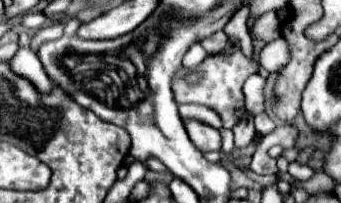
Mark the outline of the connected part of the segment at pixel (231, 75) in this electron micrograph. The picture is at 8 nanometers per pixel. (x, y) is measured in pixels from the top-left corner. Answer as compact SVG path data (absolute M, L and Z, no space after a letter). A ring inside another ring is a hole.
M251 34L251 44L253 44L253 56L251 58L247 58L243 52L233 52L227 56L215 54L215 56L207 56L195 70L187 70L185 66L181 66L179 72L173 76L173 82L171 82L171 88L175 92L175 102L177 104L195 102L195 104L203 104L207 108L213 108L221 116L223 128L233 128L241 120L241 116L245 114L245 102L243 102L241 88L251 74L259 72L259 52L267 42L263 42ZM189 74L199 74L201 76L199 82L191 84L187 80Z

